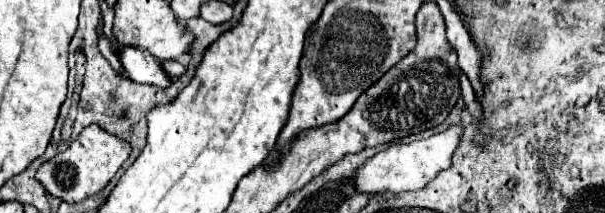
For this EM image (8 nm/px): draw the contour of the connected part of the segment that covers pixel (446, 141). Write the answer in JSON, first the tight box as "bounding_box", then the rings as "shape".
{"bounding_box":[355,124,463,194],"shape":[[[453,124],[445,132],[439,132],[427,140],[417,140],[411,144],[393,144],[387,150],[377,152],[355,172],[357,190],[373,192],[373,194],[379,194],[379,192],[397,194],[405,190],[421,190],[437,176],[437,172],[447,170],[451,166],[451,158],[459,146],[461,136],[463,136],[461,124]]]}

